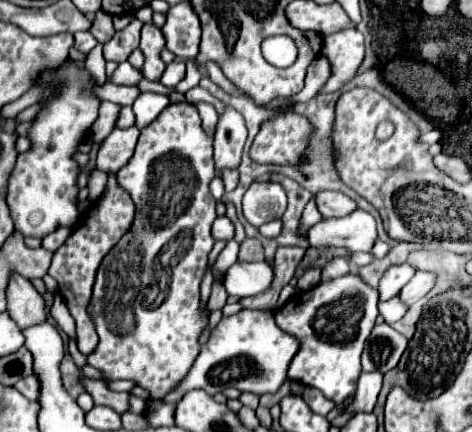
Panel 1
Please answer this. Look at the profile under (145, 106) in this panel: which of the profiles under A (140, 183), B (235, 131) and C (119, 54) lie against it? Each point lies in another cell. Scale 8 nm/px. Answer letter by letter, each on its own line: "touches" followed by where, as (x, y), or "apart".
A: touches (155, 117)
B: apart
C: apart

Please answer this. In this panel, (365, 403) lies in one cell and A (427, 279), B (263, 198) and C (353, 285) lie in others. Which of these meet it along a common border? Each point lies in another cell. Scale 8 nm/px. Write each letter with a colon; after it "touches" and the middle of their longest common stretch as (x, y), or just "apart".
A: apart
B: apart
C: touches (357, 382)

